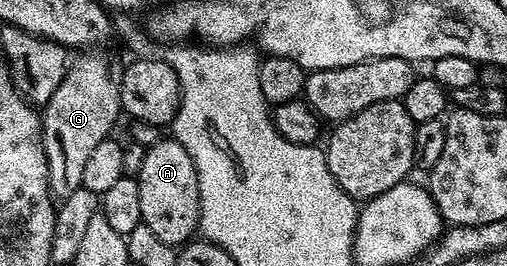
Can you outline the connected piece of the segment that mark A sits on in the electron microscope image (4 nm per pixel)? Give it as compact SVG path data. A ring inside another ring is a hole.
M162 139L146 148L143 171L136 177L139 183L139 204L143 207L141 224L151 227L163 243L180 247L199 229L199 179L187 147L172 139Z

